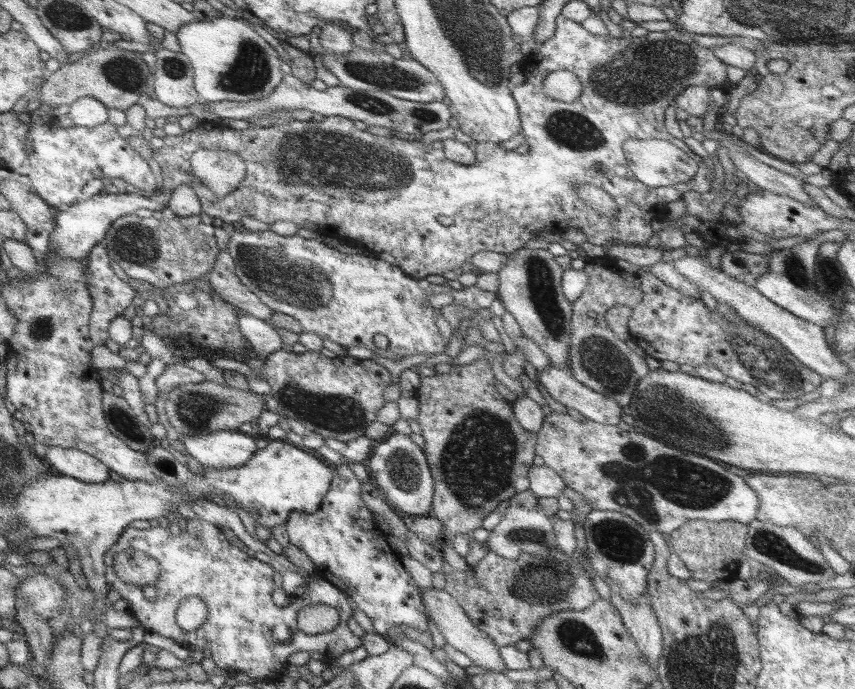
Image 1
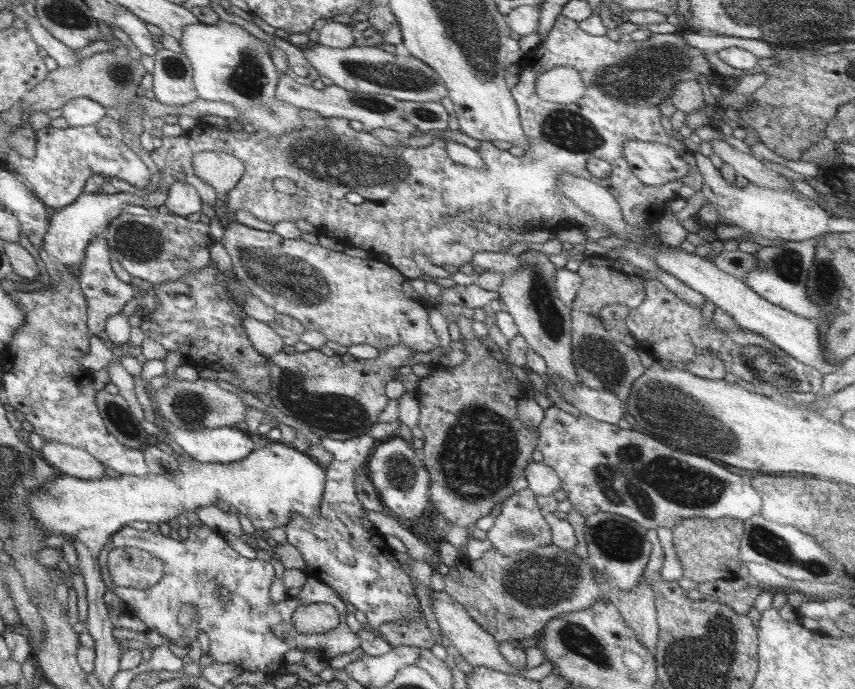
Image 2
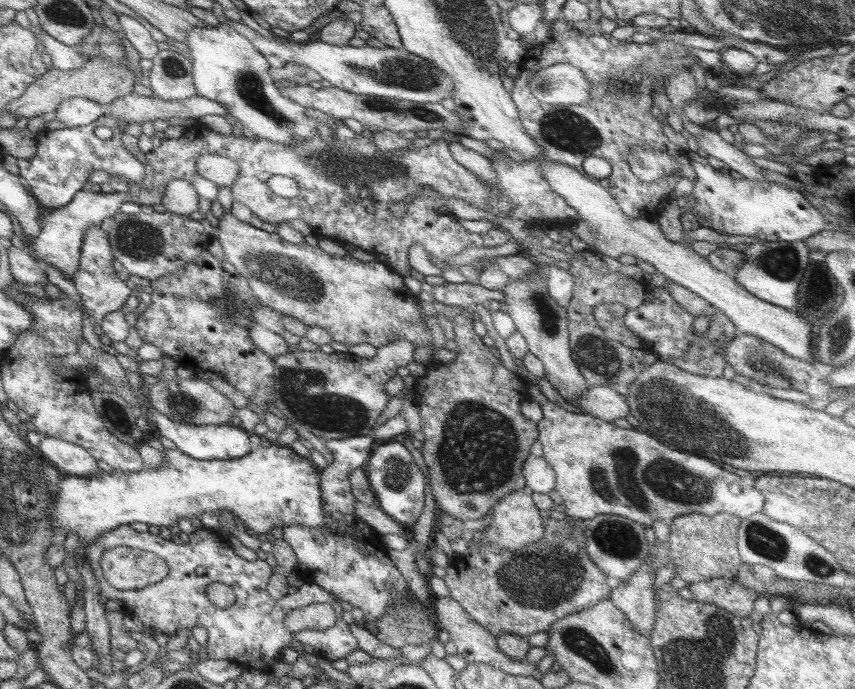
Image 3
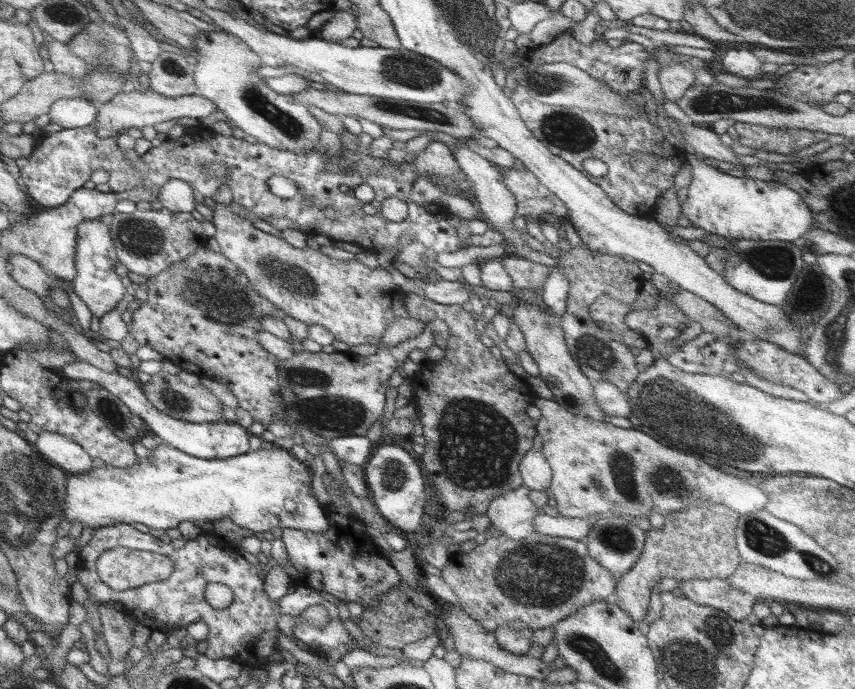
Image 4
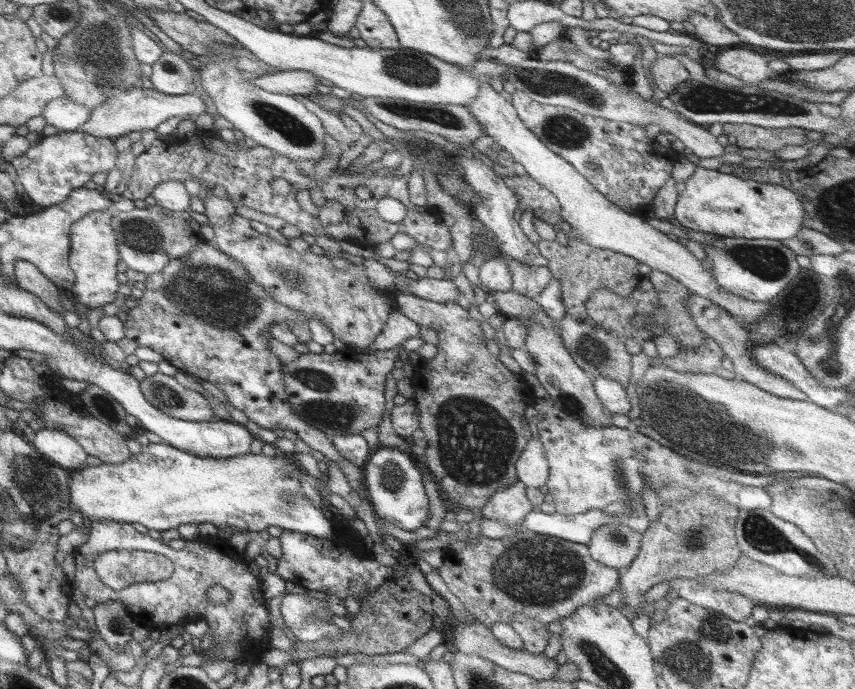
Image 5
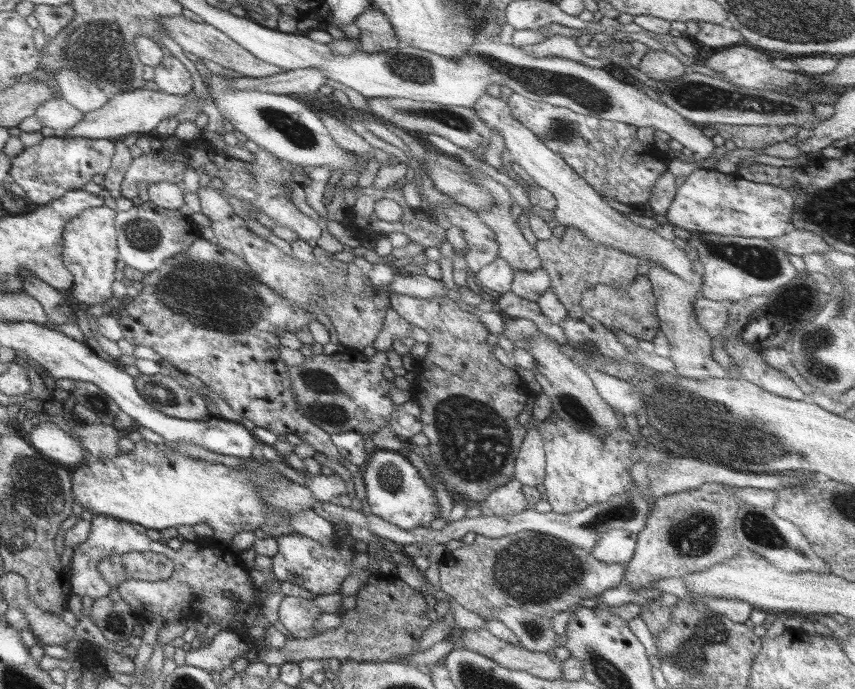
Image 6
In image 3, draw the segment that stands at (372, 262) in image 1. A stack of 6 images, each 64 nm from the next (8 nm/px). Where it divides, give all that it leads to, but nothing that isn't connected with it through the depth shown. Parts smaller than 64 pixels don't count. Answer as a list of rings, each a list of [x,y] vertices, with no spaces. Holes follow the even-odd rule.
[[[221,214],[217,218],[217,230],[213,234],[215,240],[219,240],[225,262],[229,262],[241,278],[247,280],[249,290],[259,300],[259,306],[267,306],[283,316],[291,316],[305,326],[317,326],[329,332],[331,340],[345,344],[351,348],[353,344],[369,344],[375,350],[383,344],[389,344],[391,340],[409,340],[413,348],[425,348],[425,344],[431,340],[429,328],[425,320],[421,318],[417,310],[417,300],[409,290],[403,286],[403,278],[393,272],[389,266],[381,262],[361,262],[355,258],[337,258],[329,256],[317,248],[303,244],[289,244],[279,234],[269,234],[263,230],[257,230],[249,224],[239,222],[231,214]]]

